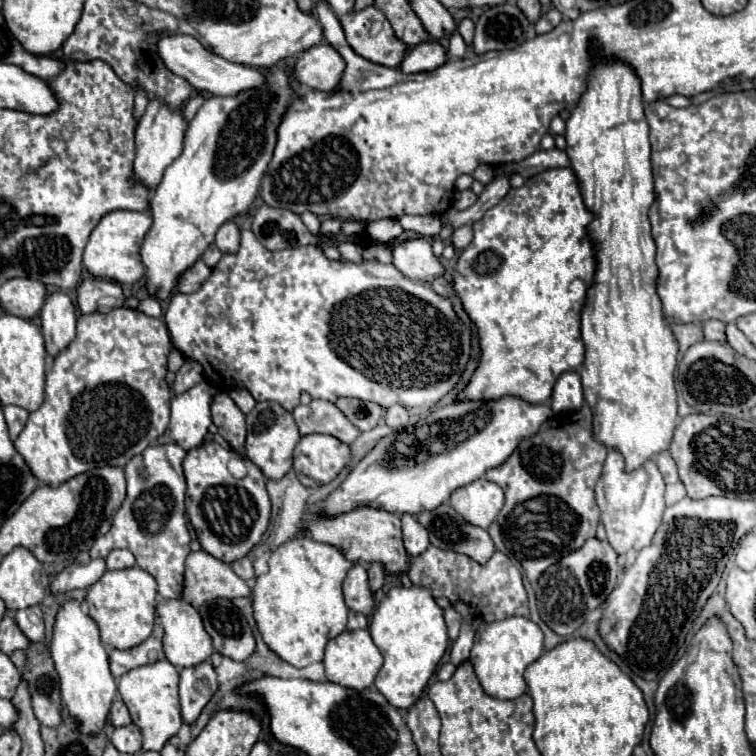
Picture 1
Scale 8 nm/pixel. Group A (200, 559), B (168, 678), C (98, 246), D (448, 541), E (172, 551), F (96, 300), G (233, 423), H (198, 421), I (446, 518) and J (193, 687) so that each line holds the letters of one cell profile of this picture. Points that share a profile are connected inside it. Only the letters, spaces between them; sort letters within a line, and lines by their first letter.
A
B
C
D I
E
F
G
H
J

